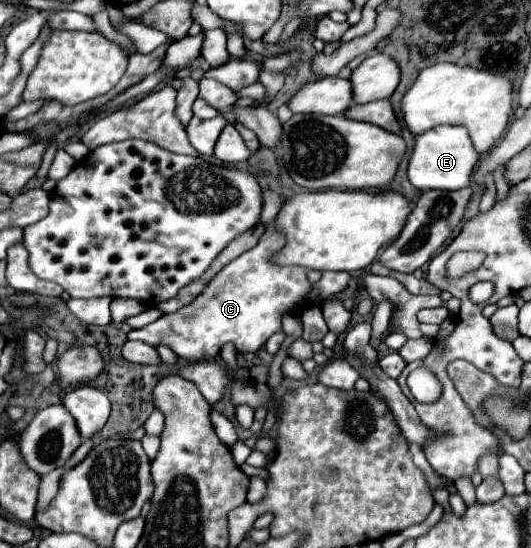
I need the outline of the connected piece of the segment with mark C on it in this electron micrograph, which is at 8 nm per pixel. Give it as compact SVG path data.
M275 220L265 224L265 232L257 246L243 252L221 268L205 286L205 290L187 306L173 314L163 314L159 320L131 330L129 340L141 340L151 346L169 346L187 362L203 362L219 356L225 344L233 344L237 352L255 354L273 334L281 332L285 314L307 304L313 284L307 280L303 266L277 266L273 256L285 246L285 236L277 230Z

